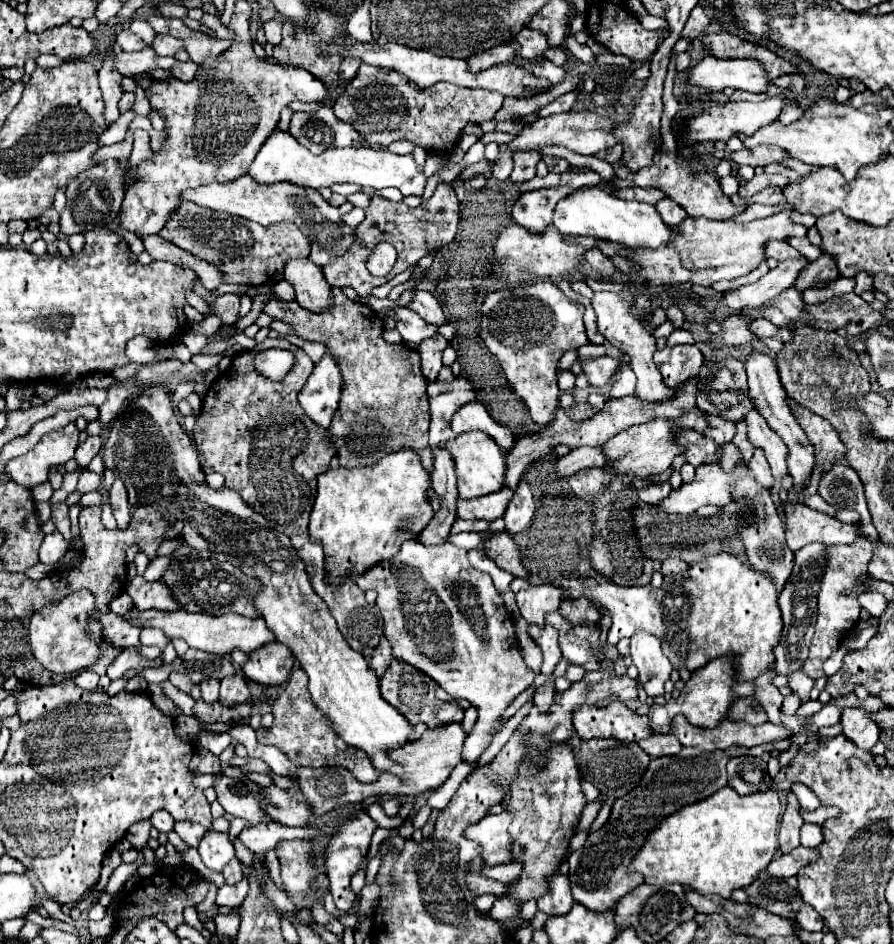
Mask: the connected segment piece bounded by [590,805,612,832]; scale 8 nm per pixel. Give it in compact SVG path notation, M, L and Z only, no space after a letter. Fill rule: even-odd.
M604 805L601 807L597 817L592 823L592 826L590 826L590 832L596 832L596 830L599 830L608 822L608 818L610 816L612 807L609 805Z

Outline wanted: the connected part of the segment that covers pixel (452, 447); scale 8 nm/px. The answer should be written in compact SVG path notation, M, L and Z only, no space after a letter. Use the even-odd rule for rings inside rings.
M466 432L456 436L454 440L446 442L444 448L452 454L454 468L456 468L456 480L458 480L458 498L470 500L480 498L484 494L492 494L502 490L504 482L504 454L498 448L498 444L484 432Z

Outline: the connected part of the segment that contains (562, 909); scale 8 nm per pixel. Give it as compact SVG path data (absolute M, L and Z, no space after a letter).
M560 872L554 874L550 878L550 894L542 896L538 900L538 910L548 914L548 916L562 916L568 914L574 900L572 900L572 892L570 892L570 882L566 876L562 876Z

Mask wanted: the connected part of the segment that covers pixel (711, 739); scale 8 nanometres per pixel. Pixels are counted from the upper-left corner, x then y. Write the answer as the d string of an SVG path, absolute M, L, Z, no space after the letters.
M676 716L672 734L680 740L682 746L696 746L706 752L714 750L726 750L732 744L754 748L766 742L778 742L792 736L792 732L784 726L776 726L772 722L766 722L762 726L750 726L746 722L720 722L716 728L696 728L690 726L684 718Z

